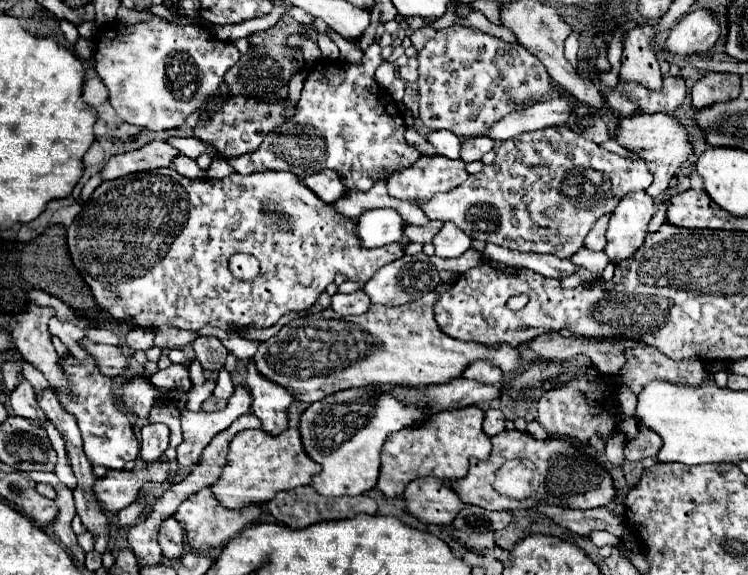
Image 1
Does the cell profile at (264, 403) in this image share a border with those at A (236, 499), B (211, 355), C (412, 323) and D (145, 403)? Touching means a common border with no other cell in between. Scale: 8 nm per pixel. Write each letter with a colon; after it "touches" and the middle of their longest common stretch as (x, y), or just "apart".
A: touches (271, 435)
B: apart
C: touches (272, 381)
D: apart

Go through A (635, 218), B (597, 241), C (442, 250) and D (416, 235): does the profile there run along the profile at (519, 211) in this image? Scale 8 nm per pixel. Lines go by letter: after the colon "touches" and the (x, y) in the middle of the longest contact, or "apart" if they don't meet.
A: touches (623, 195)
B: touches (592, 226)
C: touches (459, 228)
D: touches (437, 220)

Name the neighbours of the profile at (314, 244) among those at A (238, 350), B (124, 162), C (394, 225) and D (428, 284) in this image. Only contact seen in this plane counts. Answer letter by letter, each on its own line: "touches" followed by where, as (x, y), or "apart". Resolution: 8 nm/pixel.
A: touches (218, 327)
B: touches (137, 172)
C: touches (372, 247)
D: touches (384, 265)

